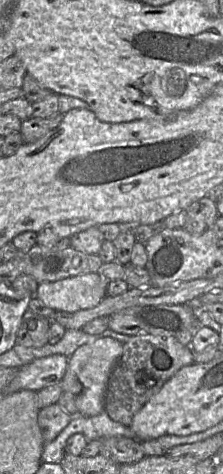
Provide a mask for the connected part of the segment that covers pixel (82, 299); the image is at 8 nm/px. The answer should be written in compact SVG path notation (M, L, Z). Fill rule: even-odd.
M95 273L43 282L37 287L36 298L55 311L76 312L91 309L107 295L110 281L112 280Z

